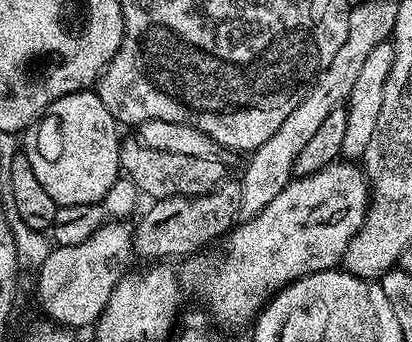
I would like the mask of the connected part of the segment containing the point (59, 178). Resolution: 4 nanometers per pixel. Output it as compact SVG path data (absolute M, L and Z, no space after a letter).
M84 90L57 98L57 102L43 113L37 127L26 129L26 136L25 155L29 158L29 166L33 166L37 182L45 186L55 204L97 204L121 179L121 125L109 110L105 110L105 102L101 102L98 91Z

